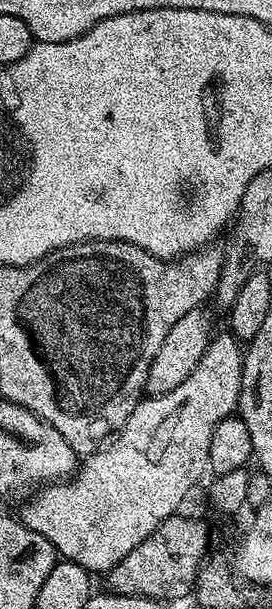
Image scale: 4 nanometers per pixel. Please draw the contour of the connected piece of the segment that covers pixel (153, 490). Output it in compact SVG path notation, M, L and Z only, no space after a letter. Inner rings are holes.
M232 333L224 334L210 338L203 357L199 357L199 365L195 365L195 373L191 373L183 385L171 389L171 393L142 398L112 442L88 456L72 477L42 486L20 504L21 523L47 537L62 560L83 565L90 573L108 573L135 545L147 541L160 523L182 510L181 502L188 497L189 490L209 471L215 425L237 411L241 396L243 343Z

